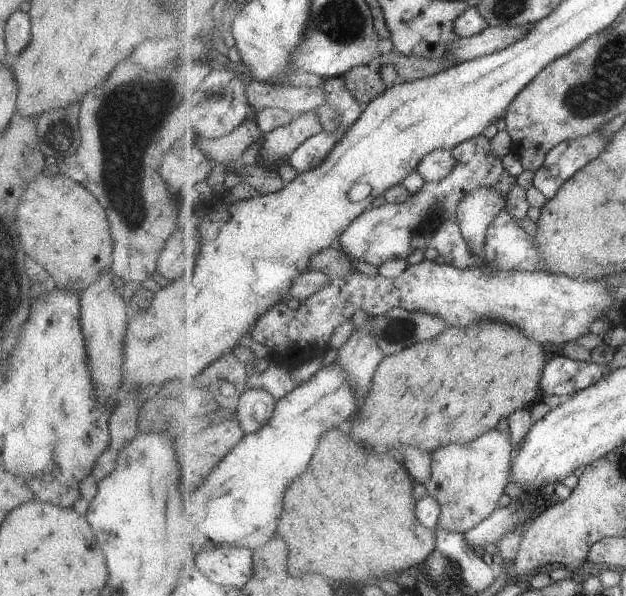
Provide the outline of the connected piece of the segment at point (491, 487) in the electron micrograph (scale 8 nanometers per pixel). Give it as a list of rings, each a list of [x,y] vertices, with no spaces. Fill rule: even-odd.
[[[493,429],[477,440],[463,443],[453,443],[447,448],[441,448],[430,456],[432,477],[424,484],[429,495],[434,496],[442,506],[440,518],[441,528],[466,533],[480,522],[487,520],[498,510],[503,494],[507,492],[507,483],[512,482],[512,468],[515,460],[516,444],[511,430],[499,432]]]

